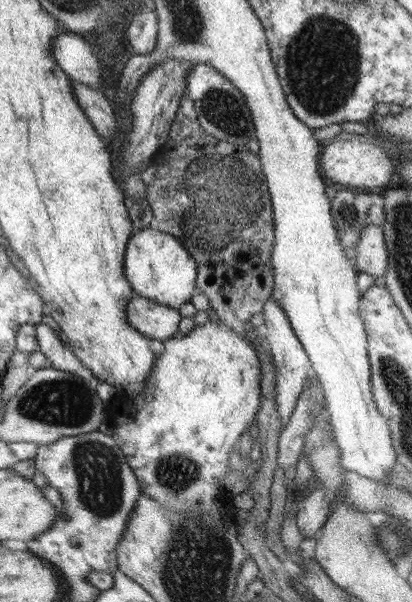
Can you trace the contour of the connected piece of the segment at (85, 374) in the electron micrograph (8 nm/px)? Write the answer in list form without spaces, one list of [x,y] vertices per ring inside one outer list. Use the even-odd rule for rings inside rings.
[[[45,323],[34,325],[36,339],[39,345],[38,351],[45,354],[48,358],[49,366],[60,371],[73,373],[79,378],[85,378],[87,382],[95,375],[89,372],[89,369],[83,366],[83,363],[75,356],[69,345],[65,344],[59,338],[59,334]]]

